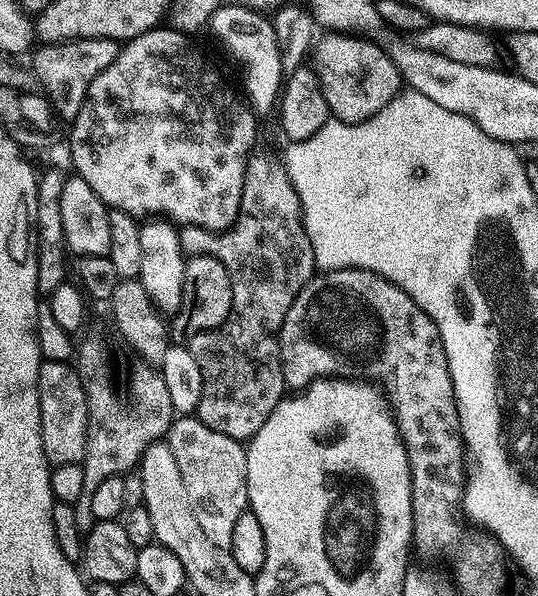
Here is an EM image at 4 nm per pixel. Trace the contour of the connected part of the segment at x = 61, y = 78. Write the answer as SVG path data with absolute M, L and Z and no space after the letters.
M97 37L42 43L33 50L34 77L42 84L51 107L66 120L66 123L73 123L76 115L80 115L80 107L84 107L88 87L92 87L92 79L96 79L96 75L100 75L104 67L114 62L119 48L119 42L111 37Z

